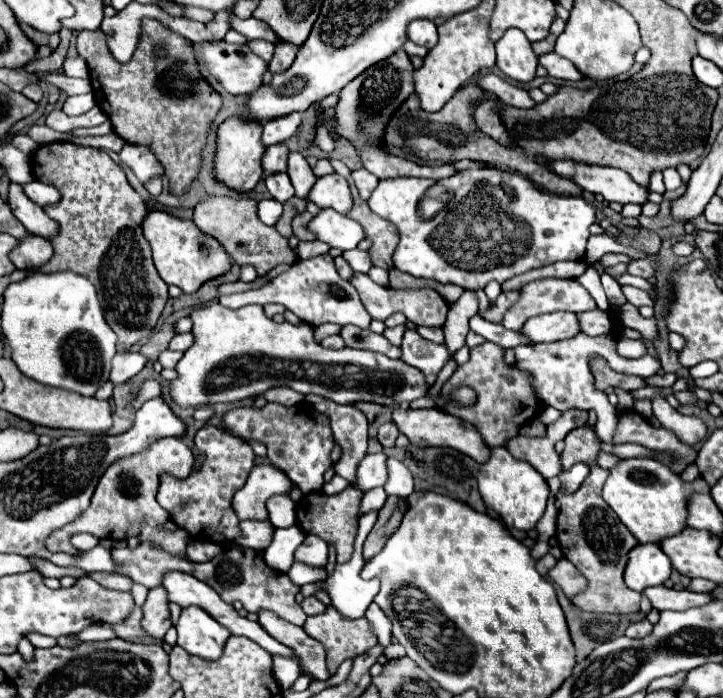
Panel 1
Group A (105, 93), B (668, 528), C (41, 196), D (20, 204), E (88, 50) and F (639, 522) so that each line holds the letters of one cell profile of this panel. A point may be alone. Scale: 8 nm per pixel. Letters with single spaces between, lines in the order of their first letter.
A E
B F
C
D

